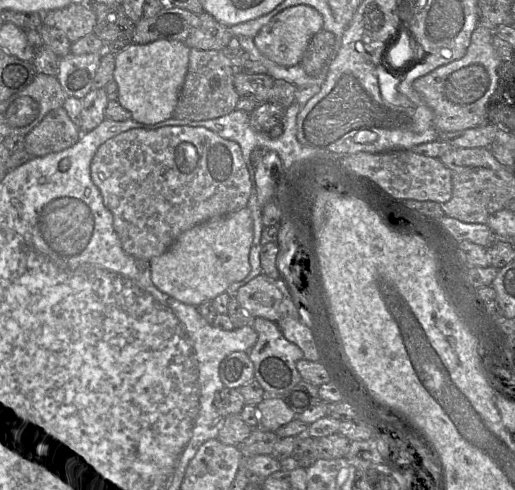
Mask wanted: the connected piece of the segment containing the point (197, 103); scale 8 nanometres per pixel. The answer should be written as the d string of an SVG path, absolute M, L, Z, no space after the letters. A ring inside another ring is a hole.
M191 49L188 71L172 118L203 121L228 115L240 100L233 78L235 69L223 51Z

